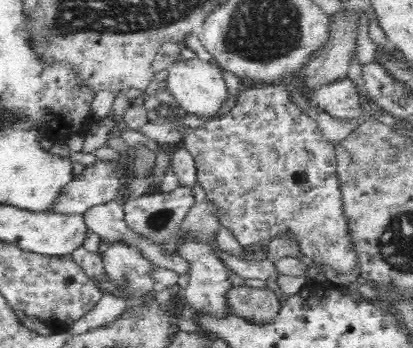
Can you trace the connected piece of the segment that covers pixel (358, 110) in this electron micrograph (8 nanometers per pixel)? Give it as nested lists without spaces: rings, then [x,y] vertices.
[[[349,78],[322,86],[314,94],[303,92],[303,95],[312,97],[306,98],[311,106],[316,106],[334,117],[351,119],[364,112],[356,85]]]

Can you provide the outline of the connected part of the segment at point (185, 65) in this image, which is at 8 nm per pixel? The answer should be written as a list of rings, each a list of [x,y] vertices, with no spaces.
[[[198,58],[174,61],[168,68],[166,90],[173,95],[176,107],[182,114],[196,114],[198,117],[214,118],[228,100],[228,88],[220,67],[213,61]]]

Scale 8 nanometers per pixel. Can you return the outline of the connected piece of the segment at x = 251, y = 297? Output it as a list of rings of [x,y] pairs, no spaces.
[[[245,286],[232,287],[228,290],[229,302],[233,315],[240,316],[256,324],[274,322],[281,304],[278,294],[266,288]]]

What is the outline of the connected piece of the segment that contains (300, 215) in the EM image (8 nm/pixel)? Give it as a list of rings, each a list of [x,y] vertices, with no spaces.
[[[283,82],[244,90],[235,105],[220,118],[208,120],[198,128],[188,125],[180,143],[196,157],[197,182],[208,200],[218,205],[222,226],[230,230],[242,247],[260,240],[270,242],[278,235],[294,233],[305,258],[322,264],[336,274],[349,274],[356,270],[357,260],[341,210],[343,204],[335,169],[336,144],[328,142],[316,122],[292,102]]]

